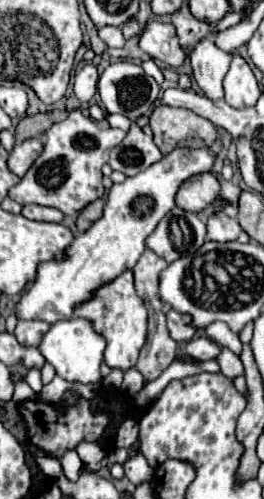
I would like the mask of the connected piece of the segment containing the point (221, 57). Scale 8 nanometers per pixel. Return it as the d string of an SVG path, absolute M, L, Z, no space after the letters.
M210 38L200 40L192 54L190 54L190 64L194 70L194 78L198 86L202 88L202 94L216 102L224 98L224 88L222 88L222 78L228 72L232 62L232 54L216 48Z

